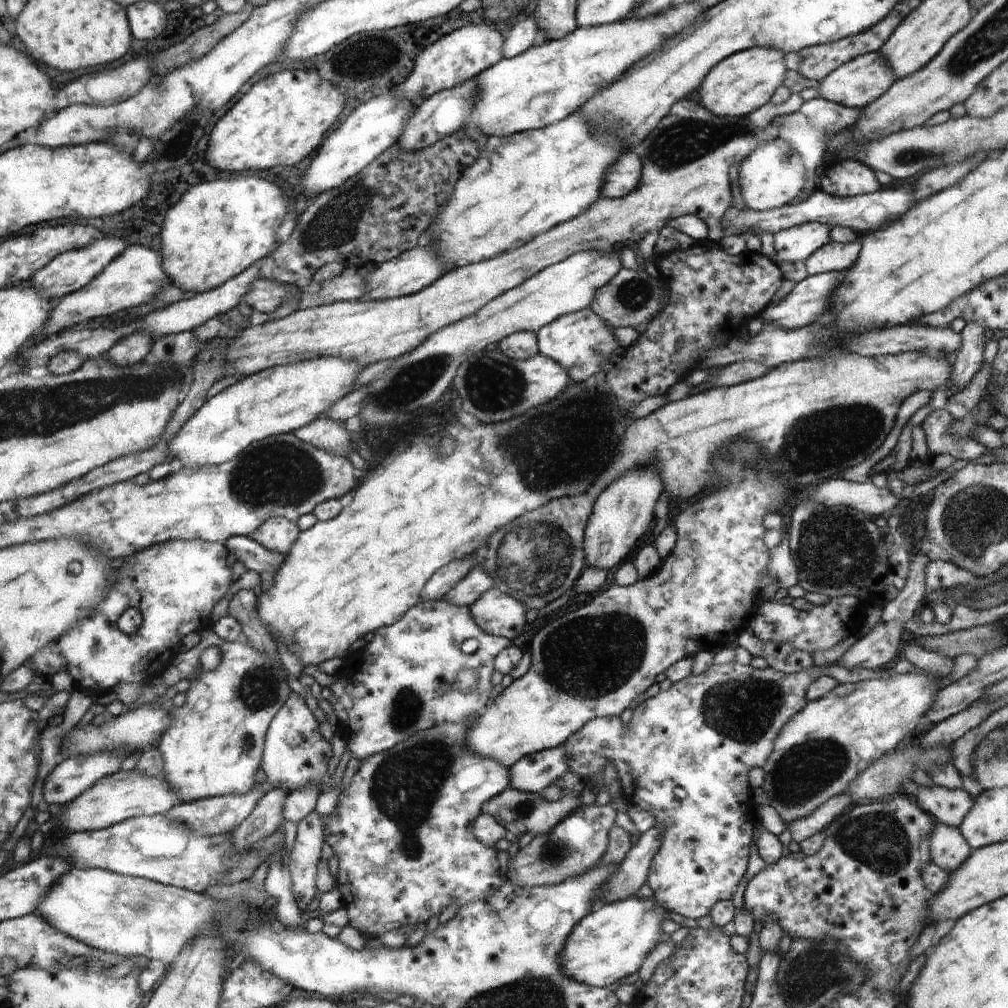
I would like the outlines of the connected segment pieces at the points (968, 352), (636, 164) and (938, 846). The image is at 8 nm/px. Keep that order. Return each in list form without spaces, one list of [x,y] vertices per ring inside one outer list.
[[[966,322],[962,332],[960,332],[960,348],[956,352],[956,359],[952,364],[952,374],[950,374],[950,382],[948,382],[947,389],[954,388],[958,393],[965,389],[971,382],[974,375],[981,369],[983,364],[983,350],[984,350],[984,334],[986,328],[978,322]]]
[[[627,150],[626,154],[618,156],[610,166],[606,175],[605,186],[602,187],[602,198],[620,199],[638,188],[642,178],[642,160],[635,150]]]
[[[936,822],[929,840],[931,861],[948,874],[954,872],[973,851],[959,827]]]

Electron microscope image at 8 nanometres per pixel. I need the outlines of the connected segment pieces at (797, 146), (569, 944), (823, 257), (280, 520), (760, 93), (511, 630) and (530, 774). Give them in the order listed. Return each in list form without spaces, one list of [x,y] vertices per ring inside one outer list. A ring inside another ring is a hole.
[[[818,97],[804,102],[800,109],[793,114],[776,116],[772,120],[770,127],[774,130],[775,135],[792,144],[792,148],[800,154],[800,162],[802,162],[802,166],[806,170],[804,186],[802,186],[802,190],[795,201],[803,202],[804,198],[812,193],[815,188],[815,175],[817,169],[823,164],[823,157],[828,148],[826,146],[828,140],[832,140],[832,136],[836,136],[839,132],[844,132],[844,130],[852,127],[852,124],[860,118],[860,114],[862,114],[862,109],[848,108],[848,106],[834,104],[834,102]]]
[[[634,896],[597,906],[578,921],[566,938],[561,950],[561,971],[580,984],[602,988],[636,973],[646,954],[660,942],[660,922],[666,918],[666,912],[654,897],[639,899]]]
[[[830,241],[804,262],[808,275],[841,272],[856,263],[862,250],[861,242],[841,244]]]
[[[273,517],[265,520],[253,532],[253,539],[268,550],[286,555],[299,534],[300,529],[294,521],[284,517]]]
[[[754,46],[722,60],[705,78],[695,98],[716,116],[749,117],[755,110],[767,104],[778,86],[783,85],[786,68],[786,52],[766,46]]]
[[[494,587],[469,608],[478,628],[509,641],[516,638],[516,634],[522,630],[524,612],[528,612],[528,608],[520,600]]]
[[[563,745],[526,755],[509,768],[509,786],[519,792],[541,792],[563,772],[569,770],[568,755]]]

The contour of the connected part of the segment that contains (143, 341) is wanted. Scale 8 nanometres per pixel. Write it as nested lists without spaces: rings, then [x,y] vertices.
[[[132,333],[127,337],[121,338],[118,344],[115,344],[107,350],[108,358],[116,366],[134,366],[136,362],[142,362],[146,356],[149,356],[152,344],[150,344],[148,333]]]

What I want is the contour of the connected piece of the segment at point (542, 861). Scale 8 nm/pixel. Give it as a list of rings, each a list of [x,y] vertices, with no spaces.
[[[581,803],[572,814],[556,827],[535,836],[508,864],[507,878],[517,887],[547,887],[581,877],[591,868],[598,867],[609,843],[609,832],[616,820],[616,807]]]

